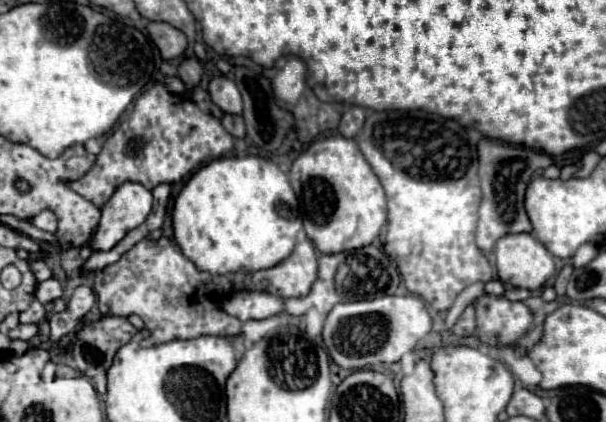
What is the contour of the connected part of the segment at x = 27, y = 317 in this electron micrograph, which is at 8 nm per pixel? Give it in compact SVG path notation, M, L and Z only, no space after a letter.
M33 300L29 304L29 308L19 314L21 324L39 324L43 318L45 318L45 308L43 308L43 304L39 300Z

